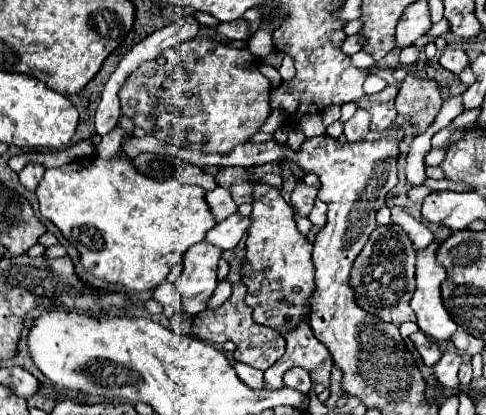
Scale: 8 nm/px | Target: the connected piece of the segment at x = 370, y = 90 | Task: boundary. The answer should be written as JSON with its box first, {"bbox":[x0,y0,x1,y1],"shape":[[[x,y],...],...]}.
{"bbox":[363,74,387,94],"shape":[[[369,74],[367,80],[365,80],[365,84],[363,84],[363,90],[365,90],[367,94],[375,94],[375,92],[381,92],[385,86],[387,86],[387,84],[385,84],[383,78],[379,78],[379,76],[375,76],[375,74]]]}

